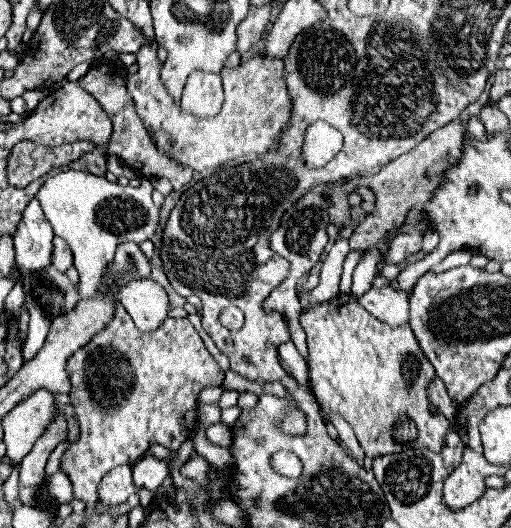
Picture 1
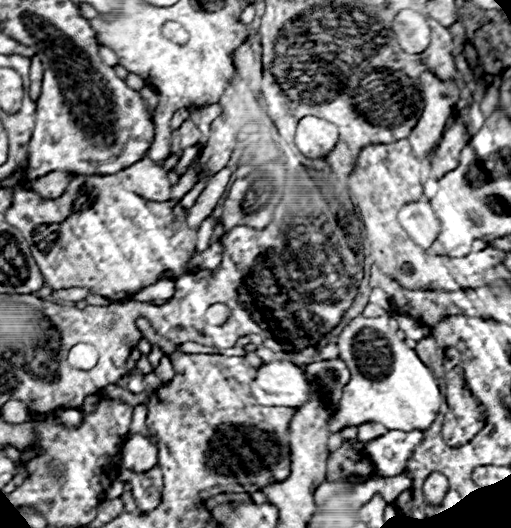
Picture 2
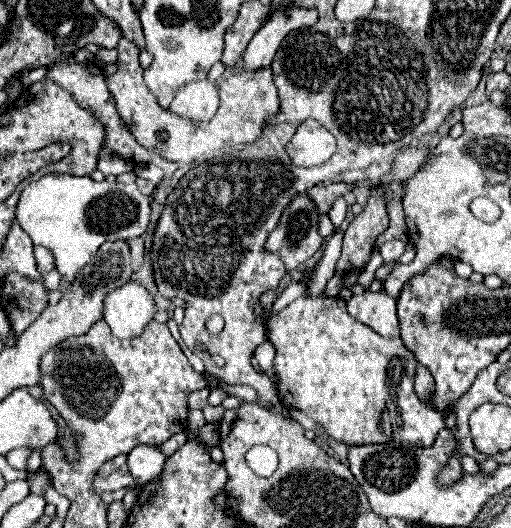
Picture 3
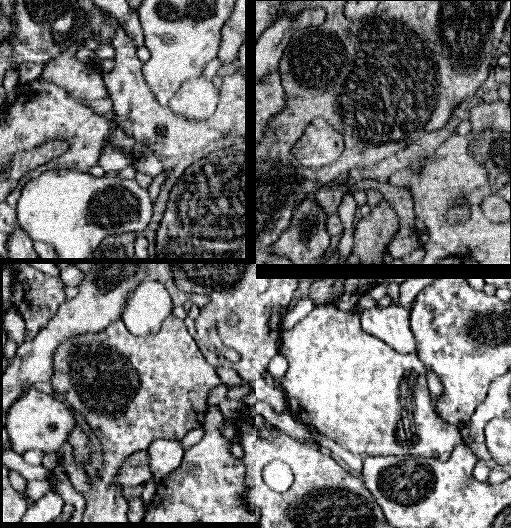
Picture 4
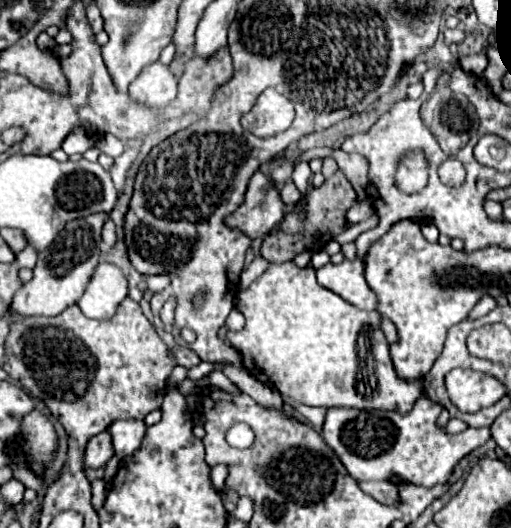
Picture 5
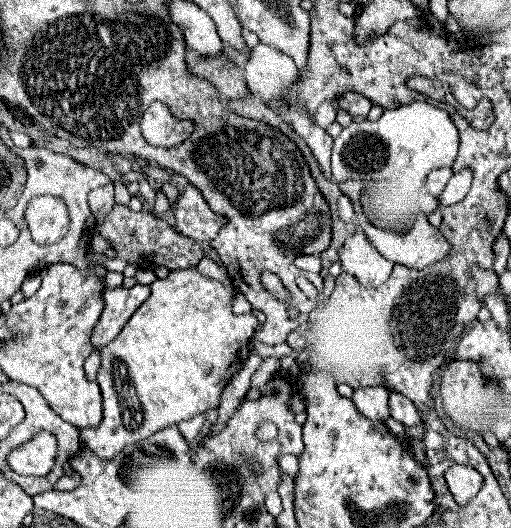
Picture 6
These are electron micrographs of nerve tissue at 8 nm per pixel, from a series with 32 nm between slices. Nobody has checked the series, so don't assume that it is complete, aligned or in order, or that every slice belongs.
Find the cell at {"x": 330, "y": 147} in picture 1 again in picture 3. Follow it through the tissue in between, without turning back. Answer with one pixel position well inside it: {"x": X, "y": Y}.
{"x": 312, "y": 144}

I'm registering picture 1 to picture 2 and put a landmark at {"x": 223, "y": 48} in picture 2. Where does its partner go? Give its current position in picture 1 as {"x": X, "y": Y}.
{"x": 467, "y": 163}

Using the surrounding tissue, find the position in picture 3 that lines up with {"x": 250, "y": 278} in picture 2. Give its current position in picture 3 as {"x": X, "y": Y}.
{"x": 229, "y": 277}

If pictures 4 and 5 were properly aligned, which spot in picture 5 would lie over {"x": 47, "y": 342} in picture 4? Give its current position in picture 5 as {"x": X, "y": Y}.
{"x": 3, "y": 329}

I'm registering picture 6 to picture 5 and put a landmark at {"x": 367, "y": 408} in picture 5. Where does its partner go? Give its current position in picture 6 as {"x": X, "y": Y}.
{"x": 142, "y": 441}

